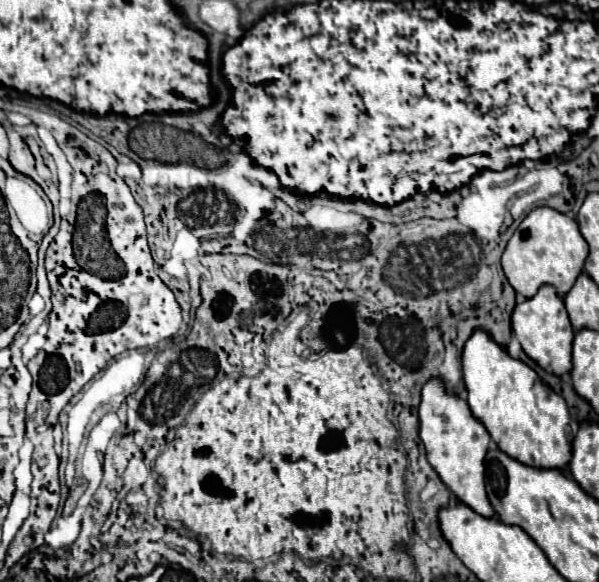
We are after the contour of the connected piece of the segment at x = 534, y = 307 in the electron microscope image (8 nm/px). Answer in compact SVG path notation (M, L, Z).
M545 284L539 288L539 292L533 298L517 304L513 310L511 326L513 326L515 338L521 342L521 348L525 350L525 354L533 362L537 362L545 372L561 376L571 370L573 328L571 328L569 316L565 312L565 304L553 286Z

